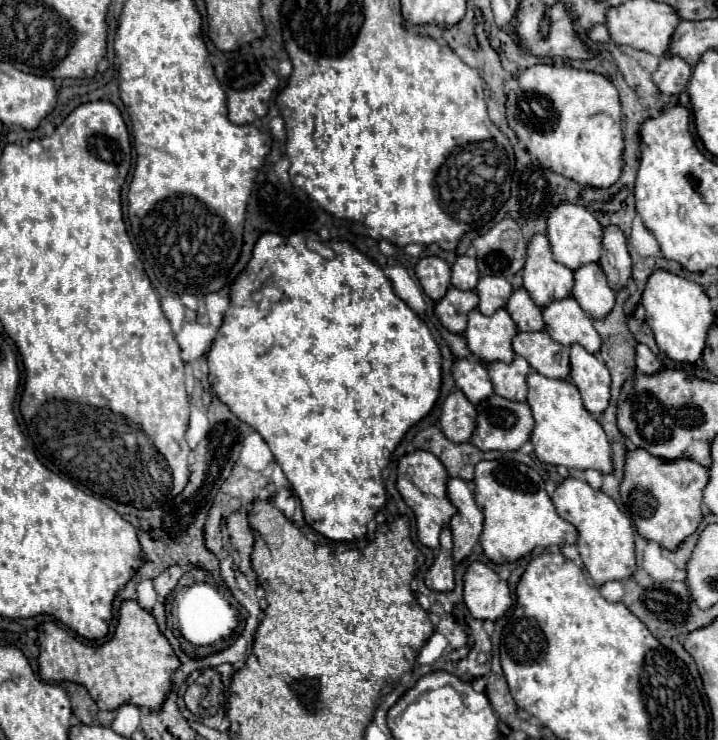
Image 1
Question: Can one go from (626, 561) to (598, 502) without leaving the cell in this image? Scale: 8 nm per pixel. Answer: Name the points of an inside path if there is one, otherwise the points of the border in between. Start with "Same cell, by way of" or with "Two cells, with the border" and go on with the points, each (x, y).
Same cell, by way of (618, 550), (613, 531)

